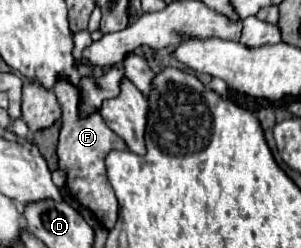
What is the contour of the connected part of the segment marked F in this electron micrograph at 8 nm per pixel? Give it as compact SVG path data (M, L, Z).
M58 83L54 87L54 95L58 97L58 103L62 107L62 129L60 129L60 143L58 143L58 161L60 169L66 173L66 187L70 195L84 207L94 213L94 217L102 223L102 227L112 229L118 221L118 201L114 197L114 191L106 179L104 159L112 149L126 149L124 139L120 139L102 119L102 115L90 113L86 117L80 115L80 93L76 87L70 87L70 83Z

